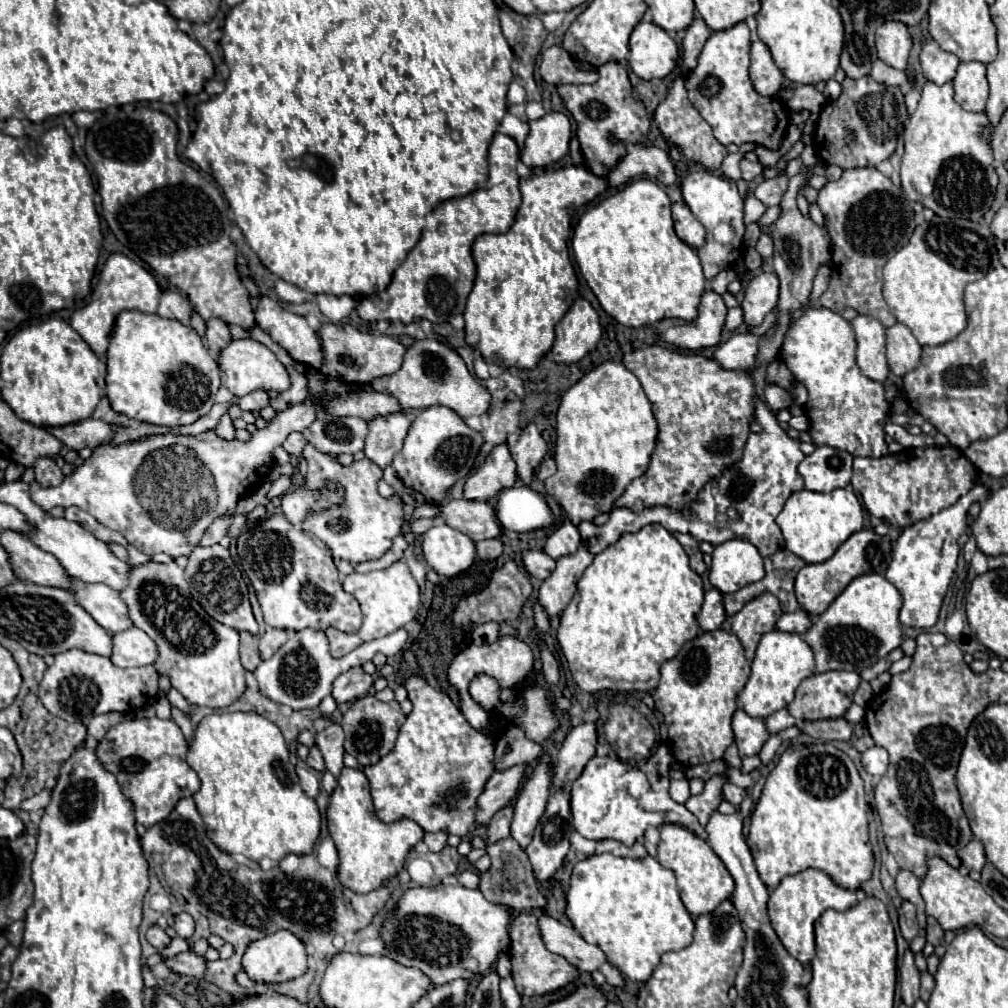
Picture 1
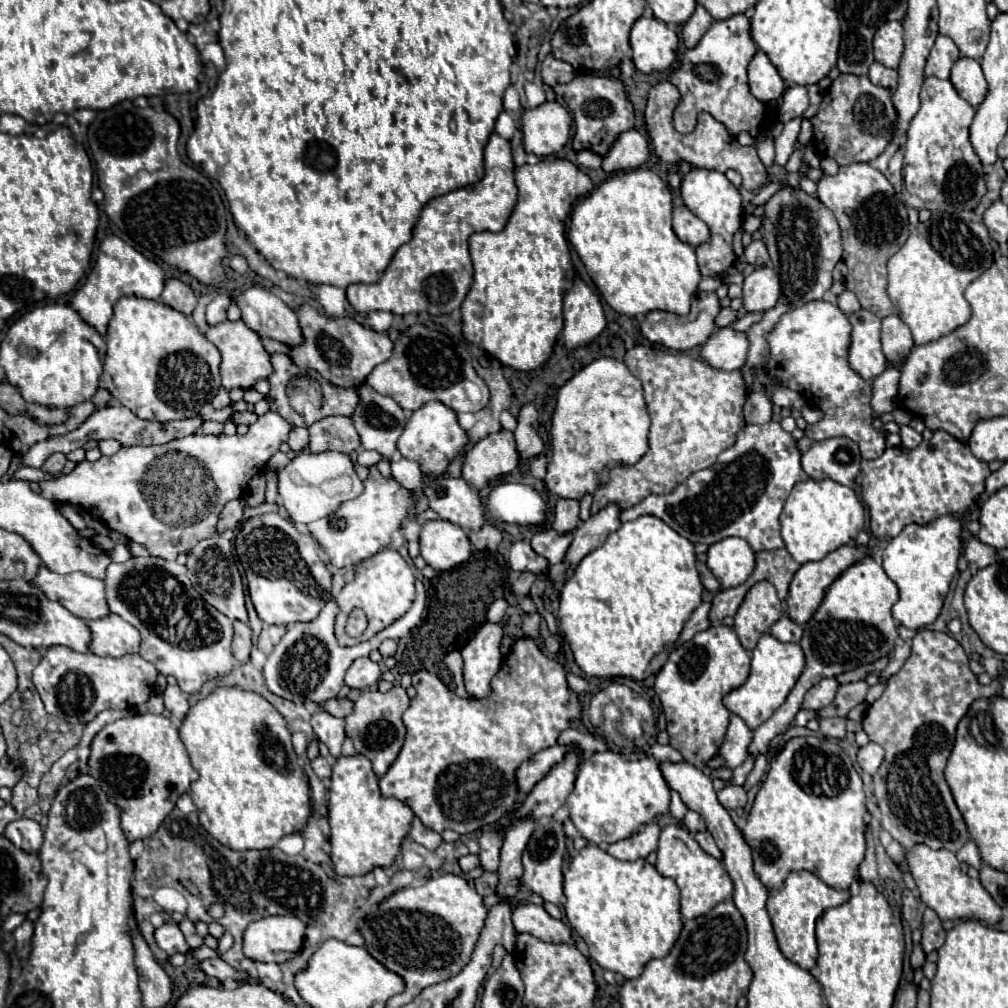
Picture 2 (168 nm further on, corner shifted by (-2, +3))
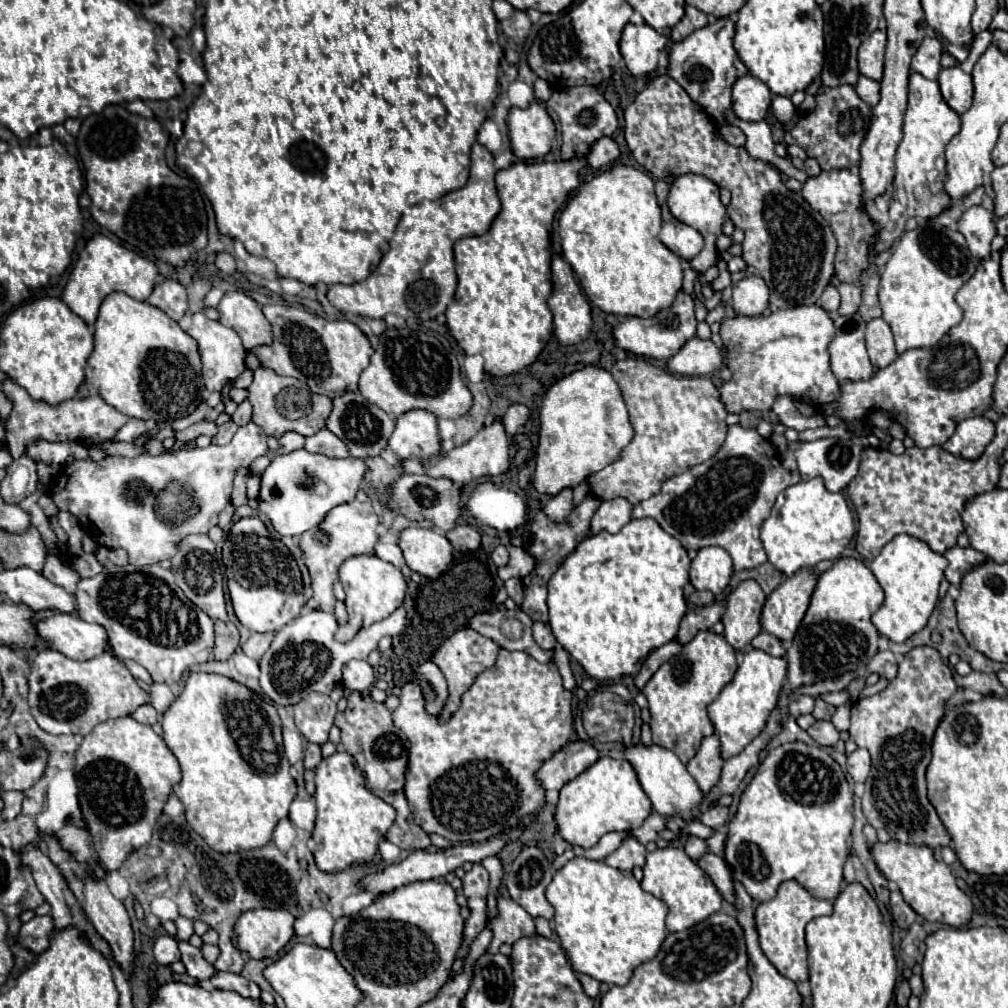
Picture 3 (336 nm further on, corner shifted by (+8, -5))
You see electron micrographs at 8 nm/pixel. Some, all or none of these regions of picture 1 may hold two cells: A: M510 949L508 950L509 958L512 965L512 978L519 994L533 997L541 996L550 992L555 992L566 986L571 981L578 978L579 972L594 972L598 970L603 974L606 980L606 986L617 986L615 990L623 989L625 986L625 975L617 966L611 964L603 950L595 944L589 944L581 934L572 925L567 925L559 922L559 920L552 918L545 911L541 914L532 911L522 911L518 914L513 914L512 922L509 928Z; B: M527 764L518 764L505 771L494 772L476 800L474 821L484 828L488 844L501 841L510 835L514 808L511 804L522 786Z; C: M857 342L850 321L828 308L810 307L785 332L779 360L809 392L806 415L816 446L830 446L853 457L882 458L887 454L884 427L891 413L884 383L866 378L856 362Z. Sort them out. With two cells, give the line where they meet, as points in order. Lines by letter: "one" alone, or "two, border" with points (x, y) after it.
A: two, border (539, 914), (537, 928), (544, 944), (551, 951), (562, 955), (579, 971)
B: two, border (510, 804), (504, 805), (484, 828)
C: one

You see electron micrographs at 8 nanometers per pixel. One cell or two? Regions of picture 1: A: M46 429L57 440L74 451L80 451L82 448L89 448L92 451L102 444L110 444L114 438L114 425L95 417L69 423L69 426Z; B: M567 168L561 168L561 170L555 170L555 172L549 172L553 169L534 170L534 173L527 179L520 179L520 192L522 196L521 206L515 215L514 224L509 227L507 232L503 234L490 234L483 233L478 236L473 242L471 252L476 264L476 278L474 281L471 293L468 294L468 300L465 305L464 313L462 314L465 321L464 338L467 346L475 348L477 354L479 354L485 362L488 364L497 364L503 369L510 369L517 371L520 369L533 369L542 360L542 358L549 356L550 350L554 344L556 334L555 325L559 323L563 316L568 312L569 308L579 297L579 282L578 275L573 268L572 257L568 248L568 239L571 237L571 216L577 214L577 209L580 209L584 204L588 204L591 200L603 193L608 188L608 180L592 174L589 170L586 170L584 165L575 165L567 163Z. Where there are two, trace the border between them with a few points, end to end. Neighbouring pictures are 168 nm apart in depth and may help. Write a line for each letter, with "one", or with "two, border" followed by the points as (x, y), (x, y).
A: one
B: one

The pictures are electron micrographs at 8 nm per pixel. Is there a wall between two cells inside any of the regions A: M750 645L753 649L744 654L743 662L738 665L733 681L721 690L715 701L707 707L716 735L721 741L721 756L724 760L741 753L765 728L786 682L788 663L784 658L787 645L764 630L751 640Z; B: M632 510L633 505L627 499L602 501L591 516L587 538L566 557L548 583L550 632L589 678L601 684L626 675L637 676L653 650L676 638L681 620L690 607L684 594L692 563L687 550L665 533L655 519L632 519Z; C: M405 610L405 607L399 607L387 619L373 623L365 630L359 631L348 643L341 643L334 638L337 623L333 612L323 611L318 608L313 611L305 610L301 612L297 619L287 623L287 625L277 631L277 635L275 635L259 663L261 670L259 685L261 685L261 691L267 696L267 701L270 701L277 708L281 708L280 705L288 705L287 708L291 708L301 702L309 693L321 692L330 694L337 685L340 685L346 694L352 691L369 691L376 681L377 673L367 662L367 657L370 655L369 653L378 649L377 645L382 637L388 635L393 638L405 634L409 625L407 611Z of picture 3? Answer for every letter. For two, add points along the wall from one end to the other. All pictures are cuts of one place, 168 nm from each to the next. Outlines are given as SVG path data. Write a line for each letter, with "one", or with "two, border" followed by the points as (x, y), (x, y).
A: two, border (753, 648), (761, 648), (774, 656), (784, 657)
B: two, border (632, 520), (626, 522), (614, 533), (603, 529), (588, 536)
C: two, border (366, 660), (349, 660), (341, 669), (339, 684)

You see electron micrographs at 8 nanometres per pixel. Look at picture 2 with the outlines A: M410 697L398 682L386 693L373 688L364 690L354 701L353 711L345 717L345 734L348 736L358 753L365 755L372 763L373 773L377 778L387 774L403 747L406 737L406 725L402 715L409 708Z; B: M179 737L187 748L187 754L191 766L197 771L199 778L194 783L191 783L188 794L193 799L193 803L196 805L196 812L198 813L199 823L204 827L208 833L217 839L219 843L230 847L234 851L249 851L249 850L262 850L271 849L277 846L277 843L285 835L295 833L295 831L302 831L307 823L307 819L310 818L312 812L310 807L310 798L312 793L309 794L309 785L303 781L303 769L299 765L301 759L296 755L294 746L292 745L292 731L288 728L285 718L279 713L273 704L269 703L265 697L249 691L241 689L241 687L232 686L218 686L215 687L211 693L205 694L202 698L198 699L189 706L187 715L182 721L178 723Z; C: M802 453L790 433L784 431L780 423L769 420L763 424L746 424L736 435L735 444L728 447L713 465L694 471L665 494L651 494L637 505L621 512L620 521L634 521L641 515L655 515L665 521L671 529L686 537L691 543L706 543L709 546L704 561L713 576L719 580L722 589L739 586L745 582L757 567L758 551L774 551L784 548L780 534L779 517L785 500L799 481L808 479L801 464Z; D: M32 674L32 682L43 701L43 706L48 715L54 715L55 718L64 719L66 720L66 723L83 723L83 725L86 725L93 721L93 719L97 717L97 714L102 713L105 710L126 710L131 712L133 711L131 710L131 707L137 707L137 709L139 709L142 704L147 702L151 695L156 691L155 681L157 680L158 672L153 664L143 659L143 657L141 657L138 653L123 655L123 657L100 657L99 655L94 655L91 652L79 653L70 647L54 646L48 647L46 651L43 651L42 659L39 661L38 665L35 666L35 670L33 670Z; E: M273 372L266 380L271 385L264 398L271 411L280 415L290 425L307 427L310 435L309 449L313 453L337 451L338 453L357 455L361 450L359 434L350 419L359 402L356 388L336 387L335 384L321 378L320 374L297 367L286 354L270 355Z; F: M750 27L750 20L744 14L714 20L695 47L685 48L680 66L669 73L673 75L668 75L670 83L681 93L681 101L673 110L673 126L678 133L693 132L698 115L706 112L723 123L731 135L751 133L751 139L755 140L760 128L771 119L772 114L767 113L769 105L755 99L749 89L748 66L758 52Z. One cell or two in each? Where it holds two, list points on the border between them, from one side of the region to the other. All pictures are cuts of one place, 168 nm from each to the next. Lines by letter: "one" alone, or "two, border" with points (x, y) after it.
A: one
B: one
C: two, border (709, 546), (713, 542), (734, 535), (742, 538), (756, 554)
D: one
E: two, border (349, 416), (324, 416), (313, 422), (308, 428)
F: one

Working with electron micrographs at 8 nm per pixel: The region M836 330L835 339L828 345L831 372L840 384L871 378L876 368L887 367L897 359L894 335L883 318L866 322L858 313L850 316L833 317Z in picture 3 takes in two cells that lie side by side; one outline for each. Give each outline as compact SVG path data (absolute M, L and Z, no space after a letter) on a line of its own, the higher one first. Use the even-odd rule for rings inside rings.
M858 313L833 317L835 339L828 345L831 372L840 384L871 378L875 368L867 354L866 321Z
M883 318L866 322L865 342L867 354L875 369L887 367L897 359L894 335Z

